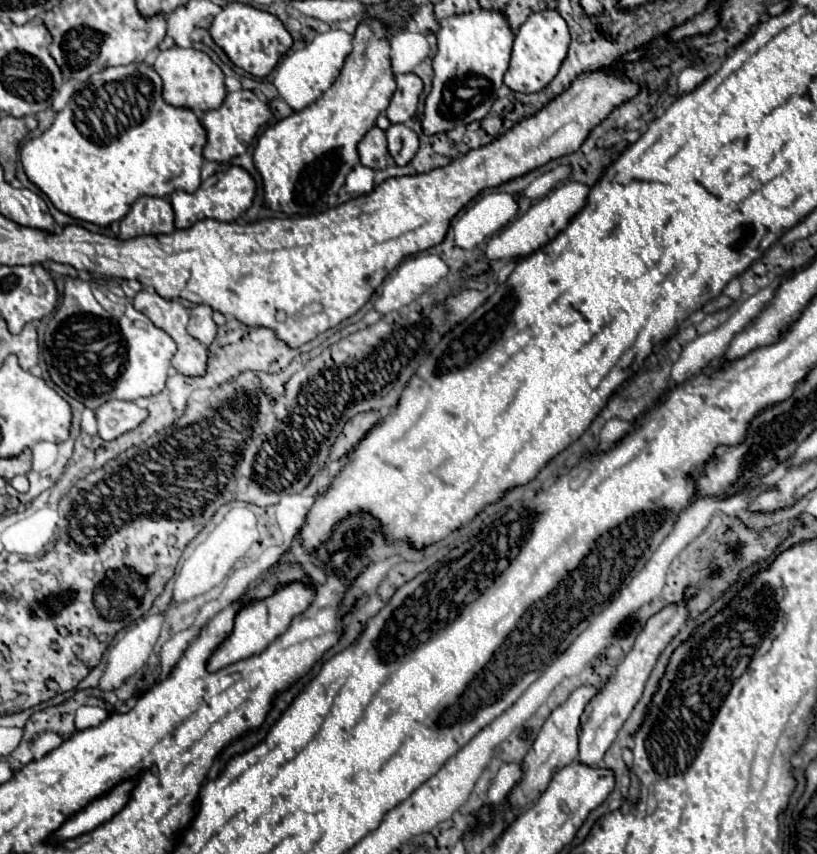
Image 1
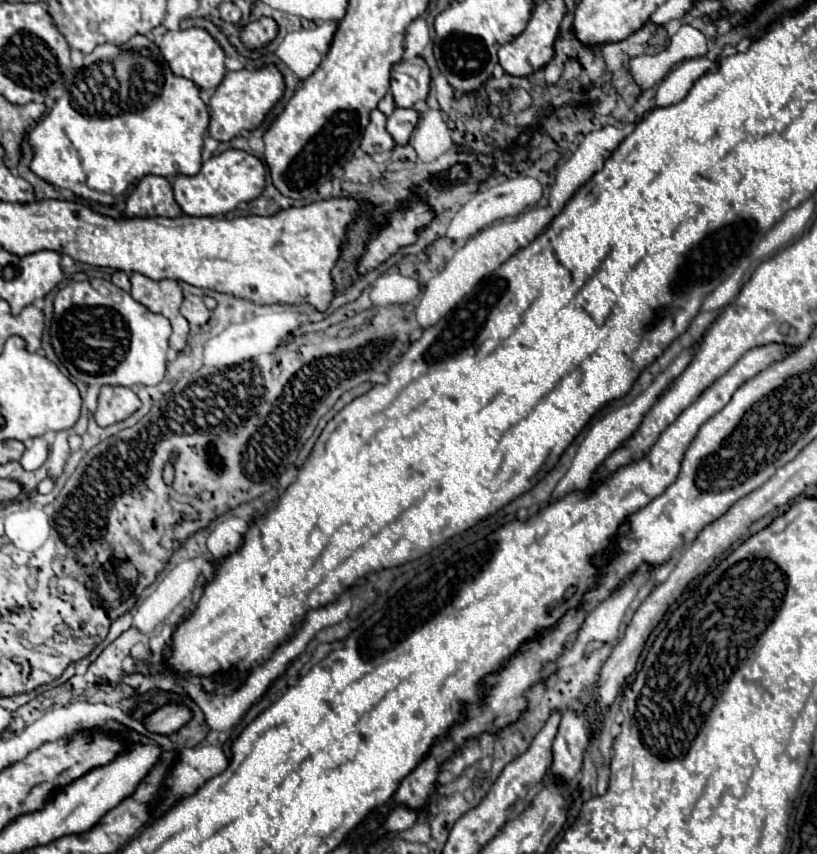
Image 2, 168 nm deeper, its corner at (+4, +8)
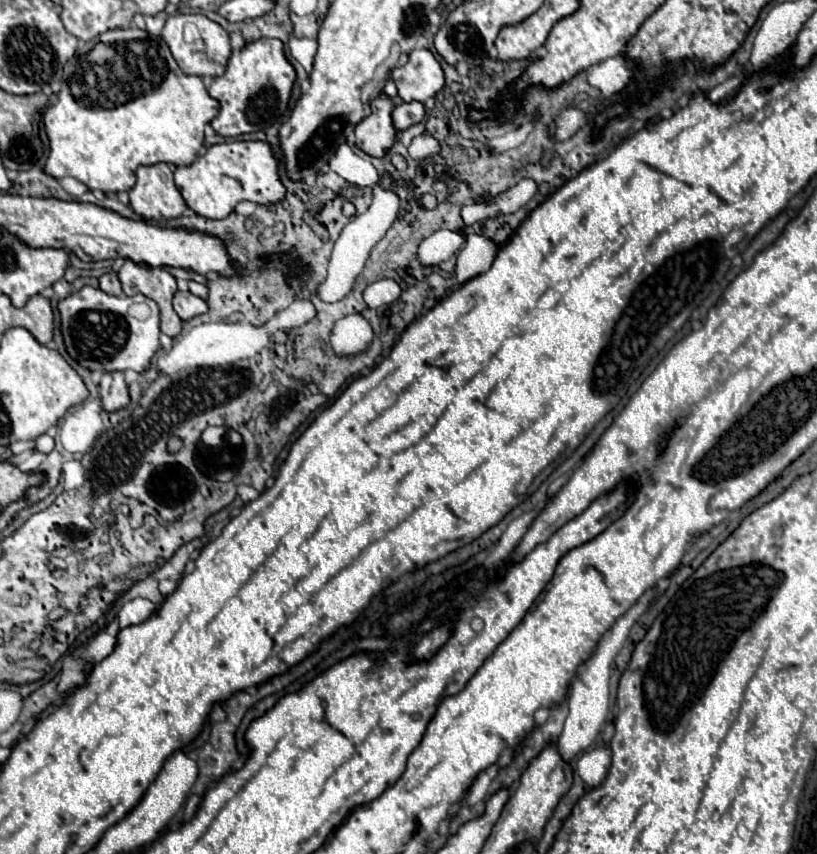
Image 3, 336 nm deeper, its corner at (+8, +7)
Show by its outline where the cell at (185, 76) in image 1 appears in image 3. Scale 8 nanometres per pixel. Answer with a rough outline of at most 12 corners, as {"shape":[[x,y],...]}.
{"shape":[[175,13],[163,41],[185,75],[219,77],[227,31],[205,15]]}

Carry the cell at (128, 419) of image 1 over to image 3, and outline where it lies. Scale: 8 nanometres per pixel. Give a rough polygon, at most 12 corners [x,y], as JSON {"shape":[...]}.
{"shape":[[103,373],[99,397],[107,413],[131,403],[123,373]]}

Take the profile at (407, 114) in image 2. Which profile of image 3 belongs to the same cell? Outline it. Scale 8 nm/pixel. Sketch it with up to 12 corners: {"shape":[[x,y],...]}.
{"shape":[[419,101],[401,103],[393,111],[393,127],[405,131],[423,121]]}

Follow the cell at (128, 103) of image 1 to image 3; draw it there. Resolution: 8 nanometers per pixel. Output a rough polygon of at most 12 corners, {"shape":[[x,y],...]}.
{"shape":[[107,31],[43,113],[45,173],[129,191],[219,103],[161,37]]}

